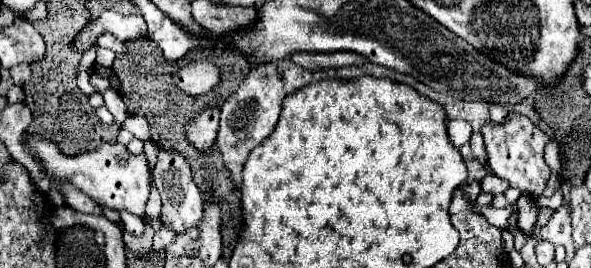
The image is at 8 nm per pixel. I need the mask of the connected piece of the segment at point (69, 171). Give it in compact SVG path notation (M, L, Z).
M28 131L22 135L22 143L26 149L32 151L32 157L38 161L42 173L54 183L54 187L68 181L70 185L74 185L76 189L80 189L96 203L108 209L130 211L136 217L144 217L144 205L148 201L148 191L150 191L150 171L144 155L132 155L126 147L116 143L116 145L100 145L94 151L68 157L58 149L54 141L36 137Z

